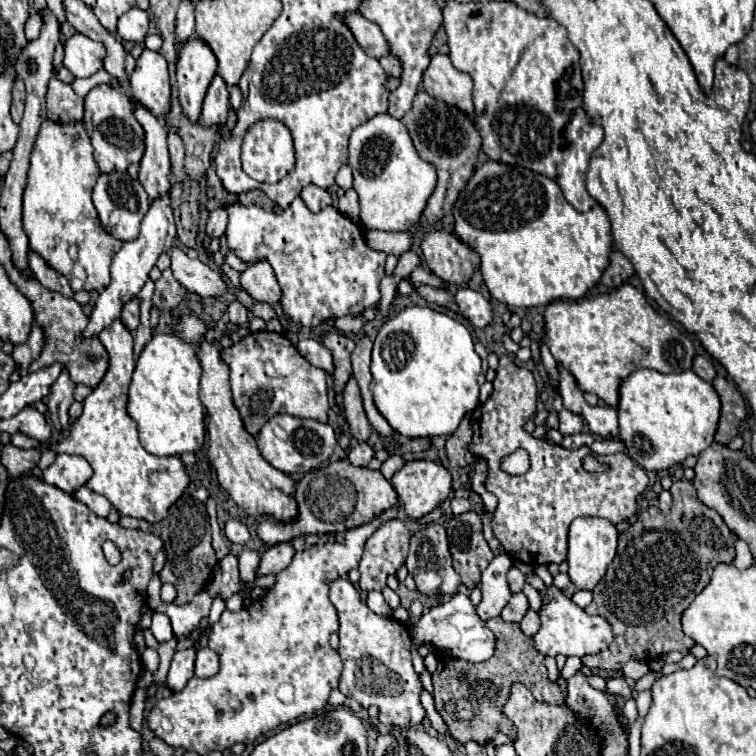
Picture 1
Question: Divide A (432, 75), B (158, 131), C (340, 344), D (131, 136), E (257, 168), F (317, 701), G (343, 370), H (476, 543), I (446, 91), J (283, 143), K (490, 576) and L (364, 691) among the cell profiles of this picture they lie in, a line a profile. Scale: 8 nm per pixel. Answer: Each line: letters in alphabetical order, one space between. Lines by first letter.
A I
B
C G
D
E J
F
H
K
L

